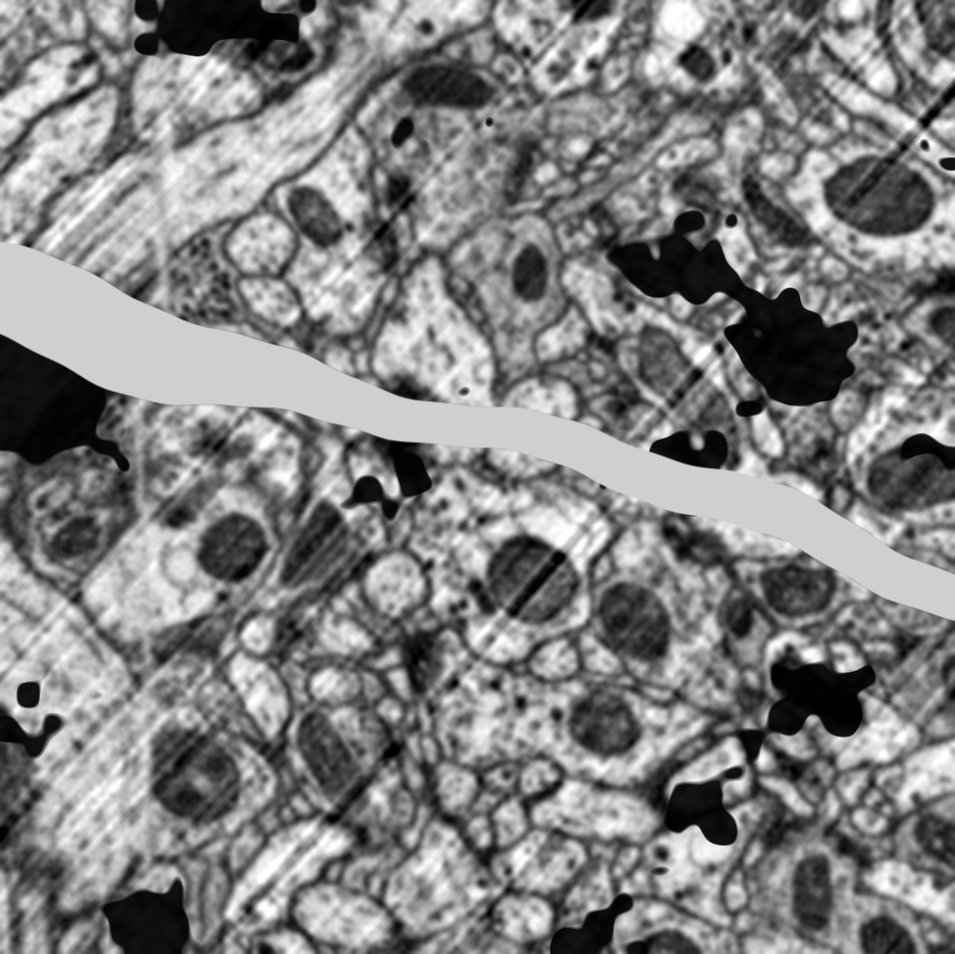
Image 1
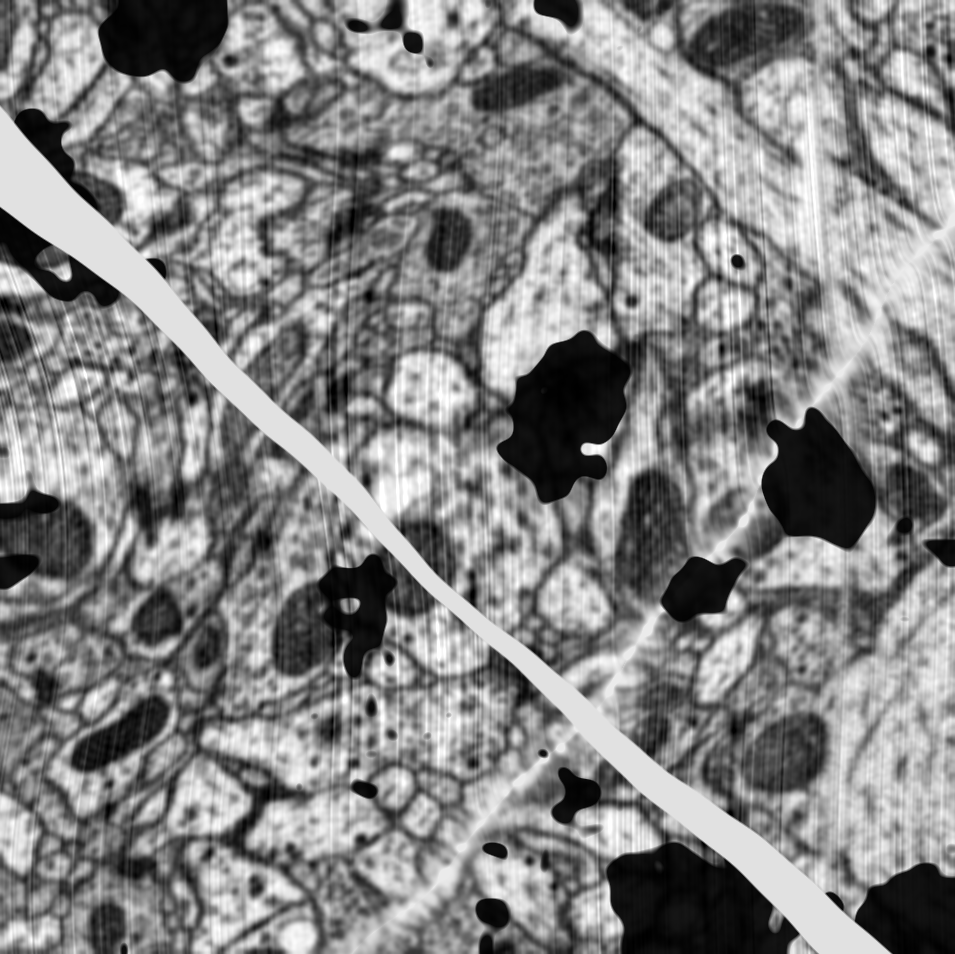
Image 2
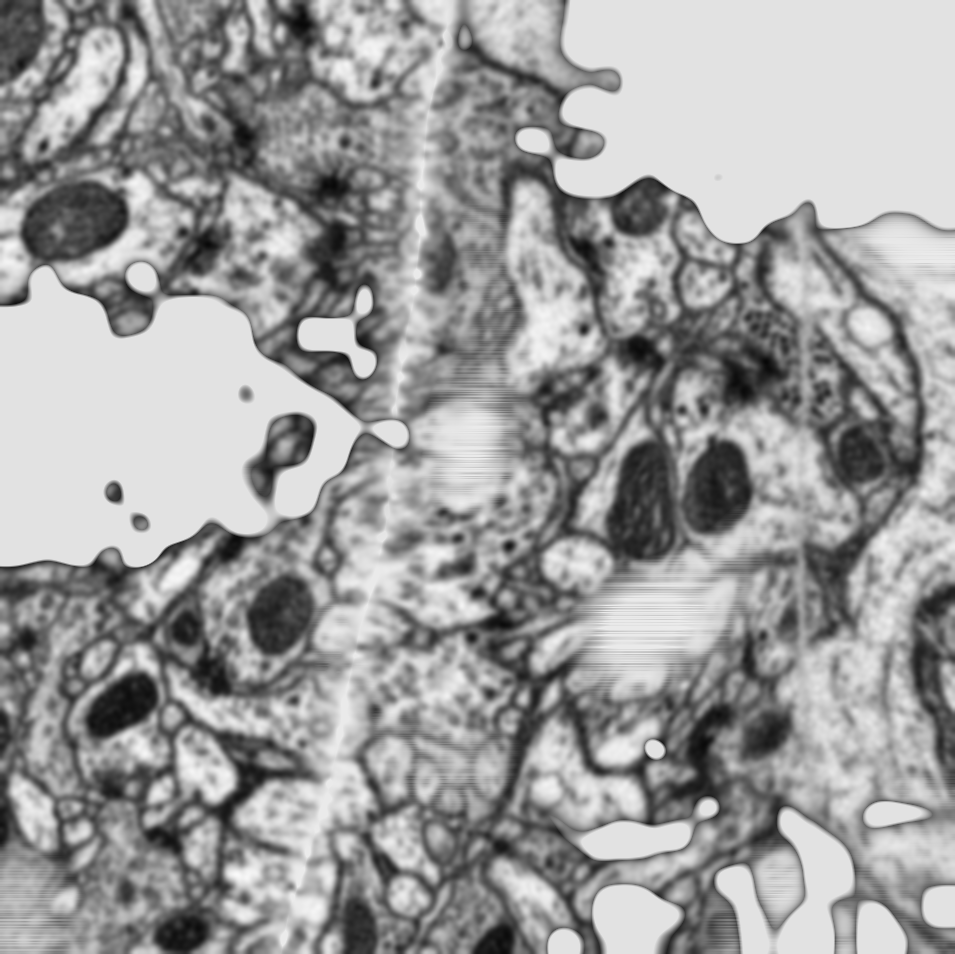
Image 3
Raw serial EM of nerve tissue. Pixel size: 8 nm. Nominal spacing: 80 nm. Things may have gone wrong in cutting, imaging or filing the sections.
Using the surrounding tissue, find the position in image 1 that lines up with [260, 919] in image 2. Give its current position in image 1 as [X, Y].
[666, 899]

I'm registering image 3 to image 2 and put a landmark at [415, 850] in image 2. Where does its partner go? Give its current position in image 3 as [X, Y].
[425, 824]

